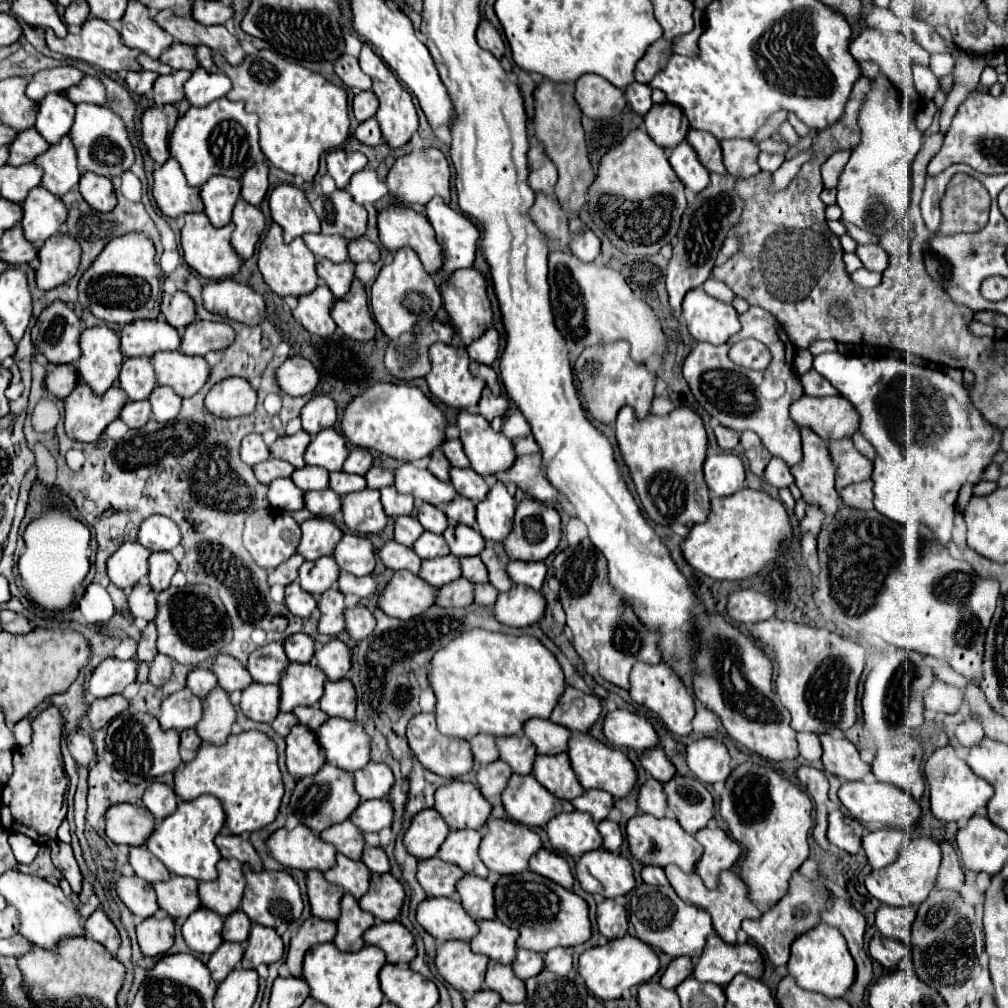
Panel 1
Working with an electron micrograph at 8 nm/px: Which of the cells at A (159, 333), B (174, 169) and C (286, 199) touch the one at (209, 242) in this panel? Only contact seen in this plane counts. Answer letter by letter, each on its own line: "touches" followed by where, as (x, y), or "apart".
A: apart
B: touches (192, 212)
C: apart

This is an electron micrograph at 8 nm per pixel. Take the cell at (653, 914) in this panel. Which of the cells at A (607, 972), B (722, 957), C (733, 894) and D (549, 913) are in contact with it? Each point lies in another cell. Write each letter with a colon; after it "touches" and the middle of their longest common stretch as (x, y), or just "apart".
A: touches (646, 943)
B: touches (703, 947)
C: touches (694, 905)
D: apart

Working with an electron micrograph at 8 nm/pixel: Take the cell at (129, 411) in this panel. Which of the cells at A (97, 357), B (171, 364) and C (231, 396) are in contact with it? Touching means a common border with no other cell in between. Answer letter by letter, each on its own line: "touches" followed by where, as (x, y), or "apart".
A: apart
B: apart
C: apart

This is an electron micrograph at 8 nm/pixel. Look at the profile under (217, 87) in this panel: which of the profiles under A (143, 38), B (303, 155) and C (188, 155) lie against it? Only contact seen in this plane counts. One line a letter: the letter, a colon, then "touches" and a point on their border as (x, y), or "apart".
A: apart
B: touches (230, 81)
C: touches (209, 103)

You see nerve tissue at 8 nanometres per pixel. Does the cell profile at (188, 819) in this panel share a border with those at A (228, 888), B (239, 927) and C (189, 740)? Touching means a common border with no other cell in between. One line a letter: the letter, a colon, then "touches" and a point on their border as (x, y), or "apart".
A: touches (217, 872)
B: apart
C: apart

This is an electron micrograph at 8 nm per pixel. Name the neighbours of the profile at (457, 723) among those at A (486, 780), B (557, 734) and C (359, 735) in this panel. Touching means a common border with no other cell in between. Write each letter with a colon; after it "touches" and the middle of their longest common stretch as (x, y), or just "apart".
A: apart
B: touches (532, 718)
C: apart

